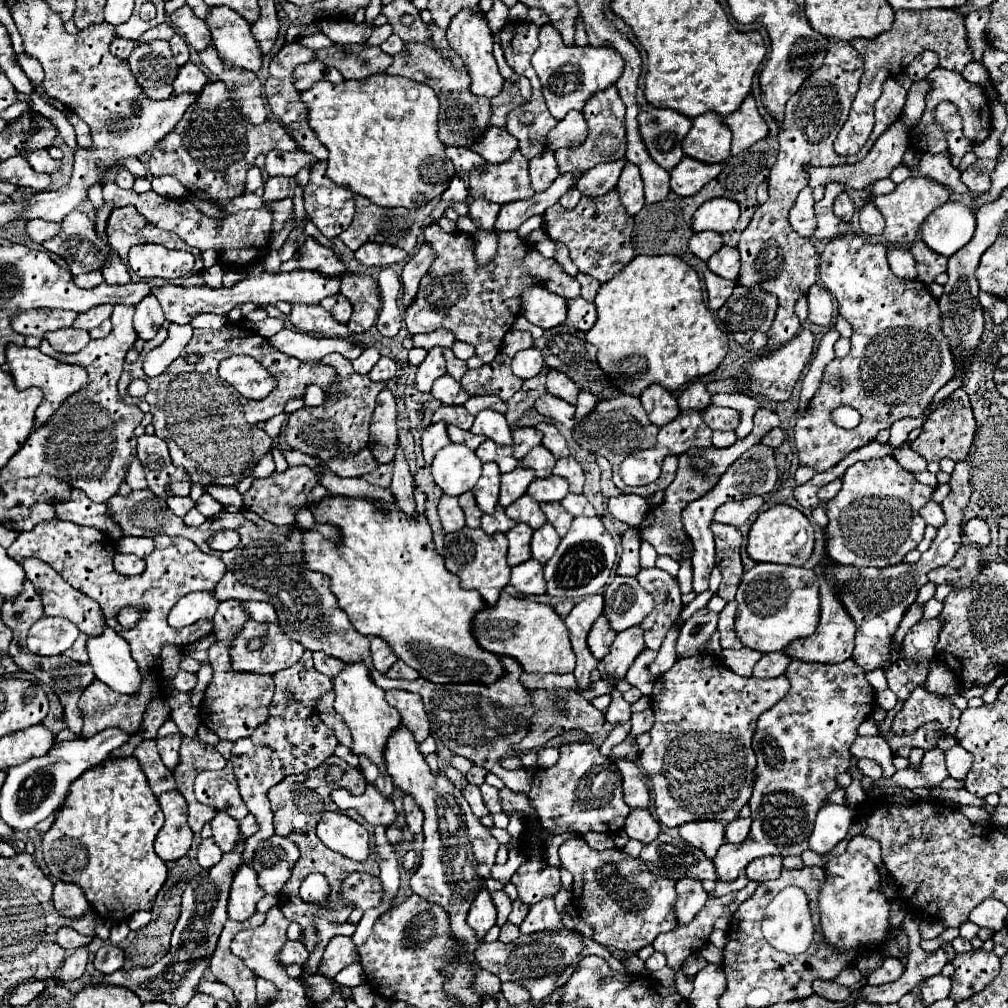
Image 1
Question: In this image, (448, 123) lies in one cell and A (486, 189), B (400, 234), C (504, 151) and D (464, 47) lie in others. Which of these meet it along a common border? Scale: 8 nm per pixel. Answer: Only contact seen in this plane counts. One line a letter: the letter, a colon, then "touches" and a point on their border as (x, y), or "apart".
A: apart
B: apart
C: touches (480, 136)
D: touches (468, 73)

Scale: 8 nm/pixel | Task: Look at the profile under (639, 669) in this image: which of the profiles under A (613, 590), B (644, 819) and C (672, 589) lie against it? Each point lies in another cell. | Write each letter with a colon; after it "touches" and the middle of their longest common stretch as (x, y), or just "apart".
A: apart
B: apart
C: touches (651, 649)

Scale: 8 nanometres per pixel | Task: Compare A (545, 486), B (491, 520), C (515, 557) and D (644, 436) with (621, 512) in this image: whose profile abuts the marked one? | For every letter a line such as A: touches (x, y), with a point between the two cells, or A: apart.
A: apart
B: apart
C: apart
D: touches (635, 494)

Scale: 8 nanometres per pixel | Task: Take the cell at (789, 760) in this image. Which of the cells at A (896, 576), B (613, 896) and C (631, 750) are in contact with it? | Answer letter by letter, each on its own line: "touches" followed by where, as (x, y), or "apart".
A: touches (858, 665)
B: apart
C: apart

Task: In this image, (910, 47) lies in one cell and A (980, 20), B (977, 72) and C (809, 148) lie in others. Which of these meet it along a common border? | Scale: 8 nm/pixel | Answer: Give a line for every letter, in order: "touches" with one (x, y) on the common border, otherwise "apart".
A: touches (967, 39)
B: touches (966, 65)
C: touches (851, 106)

